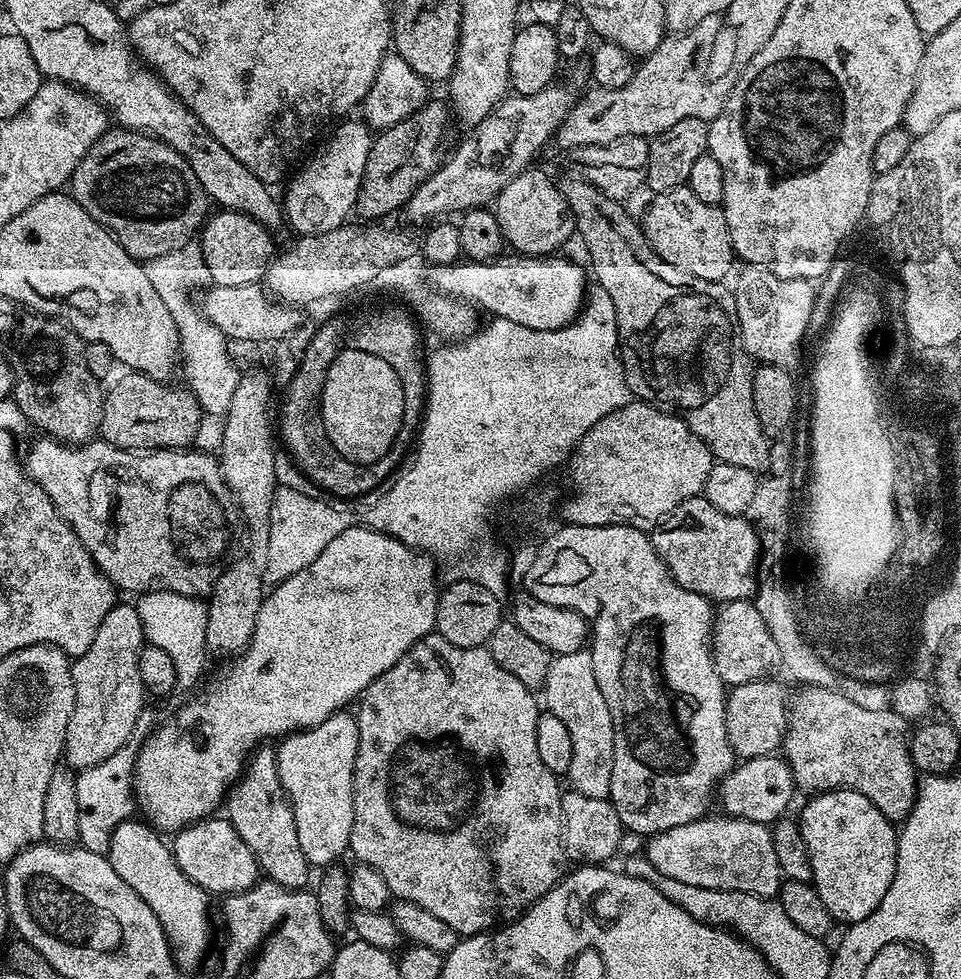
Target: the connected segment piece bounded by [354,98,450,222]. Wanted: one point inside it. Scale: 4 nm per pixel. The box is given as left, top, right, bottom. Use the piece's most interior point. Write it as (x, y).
(402, 156)

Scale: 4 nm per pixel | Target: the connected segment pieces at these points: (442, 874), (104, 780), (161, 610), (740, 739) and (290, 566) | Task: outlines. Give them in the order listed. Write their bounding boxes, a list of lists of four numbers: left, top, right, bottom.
[[348,634,566,937],[77,745,137,855],[135,592,208,689],[724,679,790,761],[264,487,353,585]]

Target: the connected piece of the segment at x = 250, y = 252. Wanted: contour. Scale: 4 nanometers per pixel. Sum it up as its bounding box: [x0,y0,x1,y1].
[198,210,273,288]

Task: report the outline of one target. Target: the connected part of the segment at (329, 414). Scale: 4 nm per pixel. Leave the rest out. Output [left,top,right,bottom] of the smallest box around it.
[320,346,404,464]

